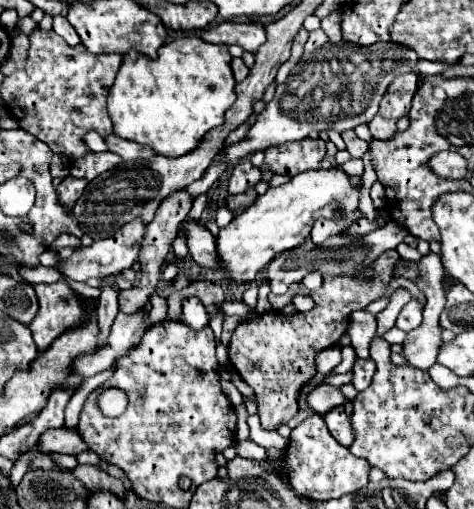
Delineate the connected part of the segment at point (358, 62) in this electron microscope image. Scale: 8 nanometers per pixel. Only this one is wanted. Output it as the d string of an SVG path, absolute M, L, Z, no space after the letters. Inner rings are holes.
M348 41L326 43L324 47L304 53L296 67L290 71L288 79L278 85L274 99L266 105L266 109L258 115L256 123L250 127L246 139L234 145L224 145L220 149L222 161L228 165L236 165L240 159L252 155L254 151L264 151L270 145L300 141L308 137L310 131L350 131L360 123L368 123L376 113L384 91L390 81L400 73L412 71L414 63L418 63L416 53L412 49L404 49L404 45L392 43L376 43L370 47L352 45ZM352 83L362 85L360 93L352 93Z

